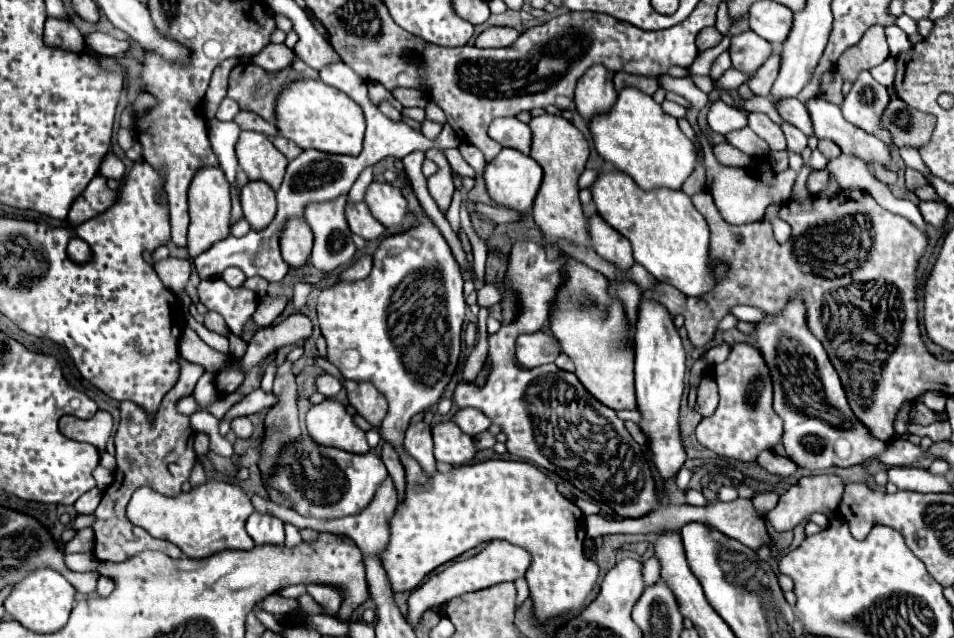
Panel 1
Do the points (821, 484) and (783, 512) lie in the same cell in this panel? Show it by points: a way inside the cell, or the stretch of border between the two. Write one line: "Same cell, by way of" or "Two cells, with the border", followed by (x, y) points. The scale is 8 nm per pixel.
Same cell, by way of (809, 505)

